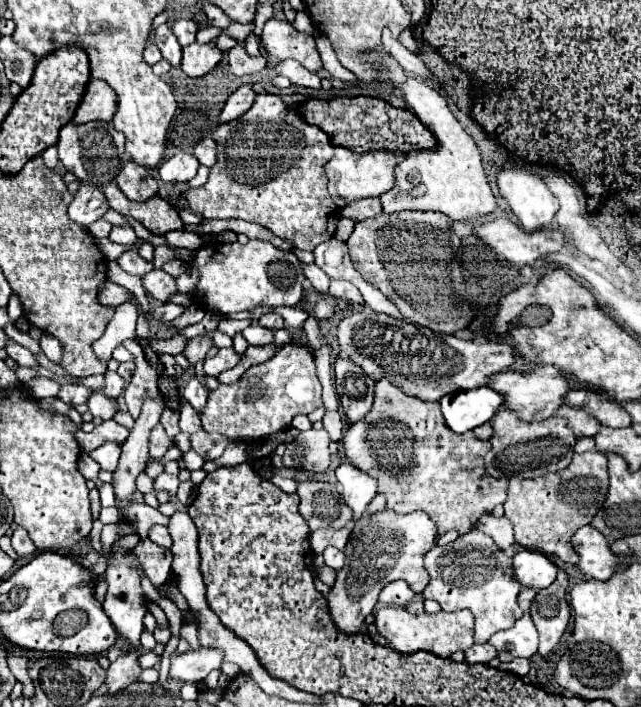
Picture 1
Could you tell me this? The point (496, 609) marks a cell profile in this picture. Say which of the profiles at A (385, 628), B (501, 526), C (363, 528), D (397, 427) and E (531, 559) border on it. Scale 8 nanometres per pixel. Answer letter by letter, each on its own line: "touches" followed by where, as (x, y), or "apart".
A: touches (470, 612)
B: touches (490, 537)
C: touches (426, 569)
D: touches (468, 531)
E: touches (514, 573)

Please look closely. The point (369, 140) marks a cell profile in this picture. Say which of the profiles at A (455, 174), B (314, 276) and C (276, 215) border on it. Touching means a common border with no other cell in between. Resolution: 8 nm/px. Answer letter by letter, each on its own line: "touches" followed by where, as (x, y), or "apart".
A: touches (429, 129)
B: apart
C: touches (315, 125)

